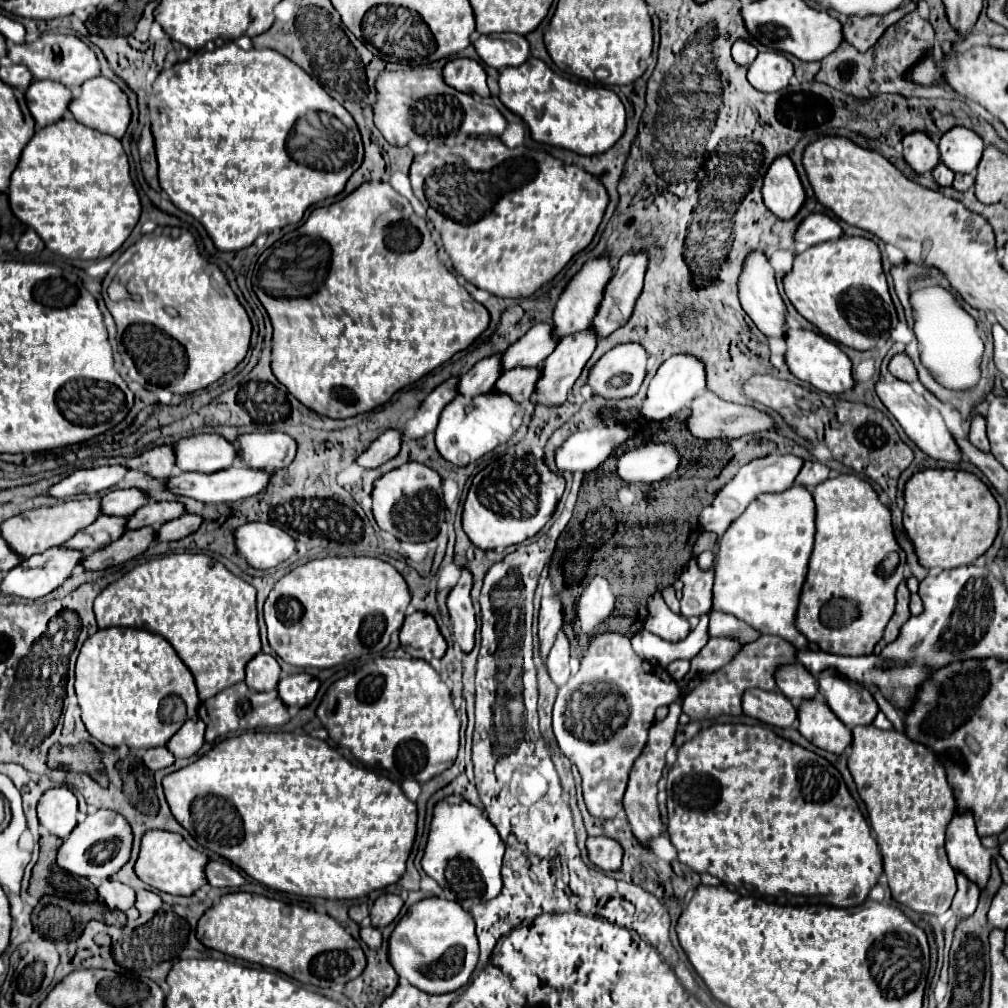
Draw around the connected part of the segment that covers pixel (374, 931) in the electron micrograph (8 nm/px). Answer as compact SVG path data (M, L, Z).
M365 925L365 927L361 927L361 933L359 935L367 943L367 947L373 947L373 949L381 947L381 931L377 927Z

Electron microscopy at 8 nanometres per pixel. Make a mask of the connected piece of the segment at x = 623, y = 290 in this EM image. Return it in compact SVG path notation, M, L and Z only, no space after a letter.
M645 251L627 253L619 259L617 273L607 285L599 315L591 323L591 327L595 325L595 331L599 331L599 337L611 335L615 329L623 327L629 321L635 301L643 291L643 277L647 265L649 257Z

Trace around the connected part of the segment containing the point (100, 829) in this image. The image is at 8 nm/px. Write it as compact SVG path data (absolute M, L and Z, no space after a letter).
M99 809L97 813L87 815L85 821L77 823L71 835L63 841L57 853L57 865L69 871L71 875L107 879L129 861L131 843L133 843L133 833L129 823L115 811Z

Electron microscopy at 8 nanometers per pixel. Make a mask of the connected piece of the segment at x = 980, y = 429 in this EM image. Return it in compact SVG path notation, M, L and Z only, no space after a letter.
M973 415L971 429L969 429L969 441L979 449L989 451L989 439L985 433L985 417L983 415Z

